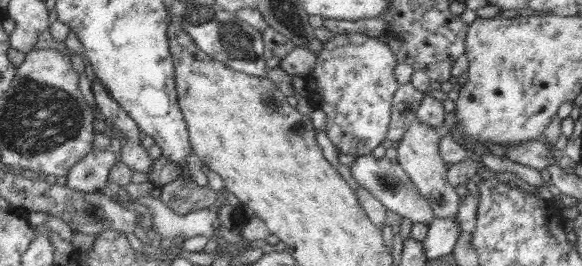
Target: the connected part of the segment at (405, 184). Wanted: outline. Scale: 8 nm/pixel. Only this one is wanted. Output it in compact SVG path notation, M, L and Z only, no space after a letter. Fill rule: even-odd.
M373 155L357 156L355 163L350 166L353 179L372 193L389 211L398 213L402 218L407 217L415 223L430 223L433 221L429 202L419 193L410 177L403 171L403 168L395 161L391 161L386 156L376 159Z

